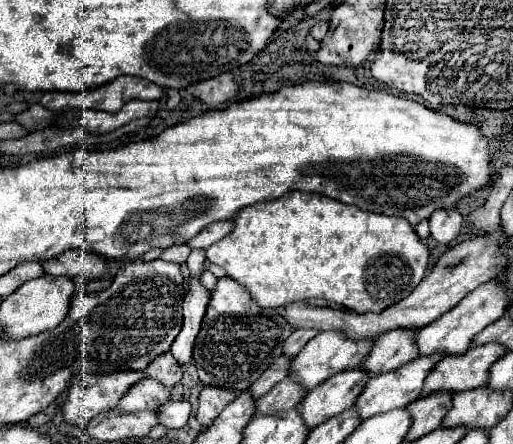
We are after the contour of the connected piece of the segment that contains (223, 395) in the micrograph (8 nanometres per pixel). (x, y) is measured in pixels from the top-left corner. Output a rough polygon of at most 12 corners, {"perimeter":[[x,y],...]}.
{"perimeter":[[205,386],[195,418],[209,426],[237,396],[231,390]]}

